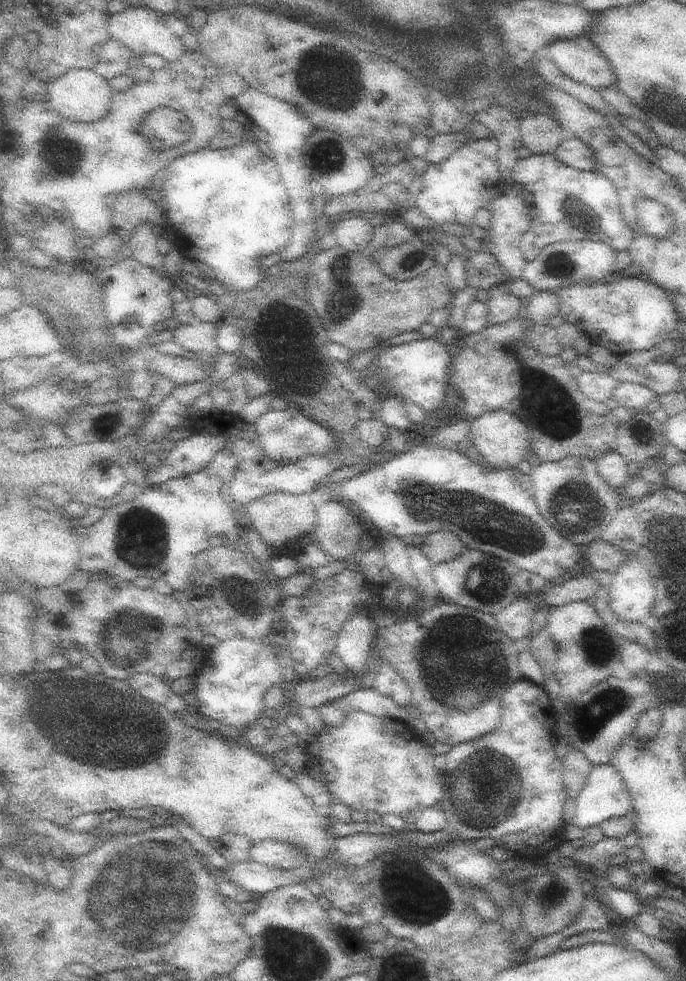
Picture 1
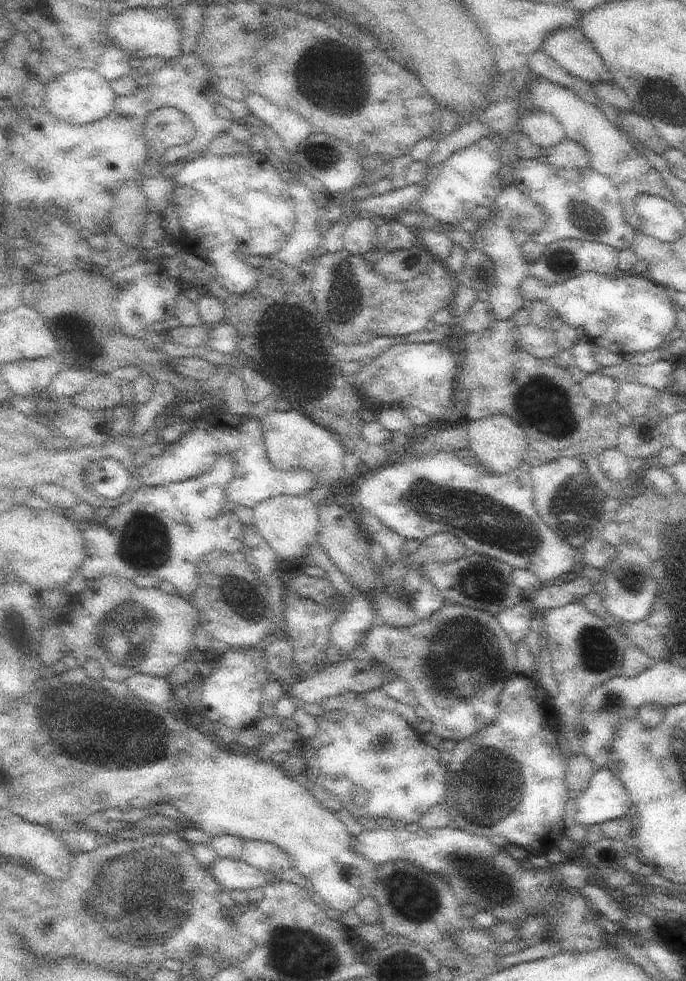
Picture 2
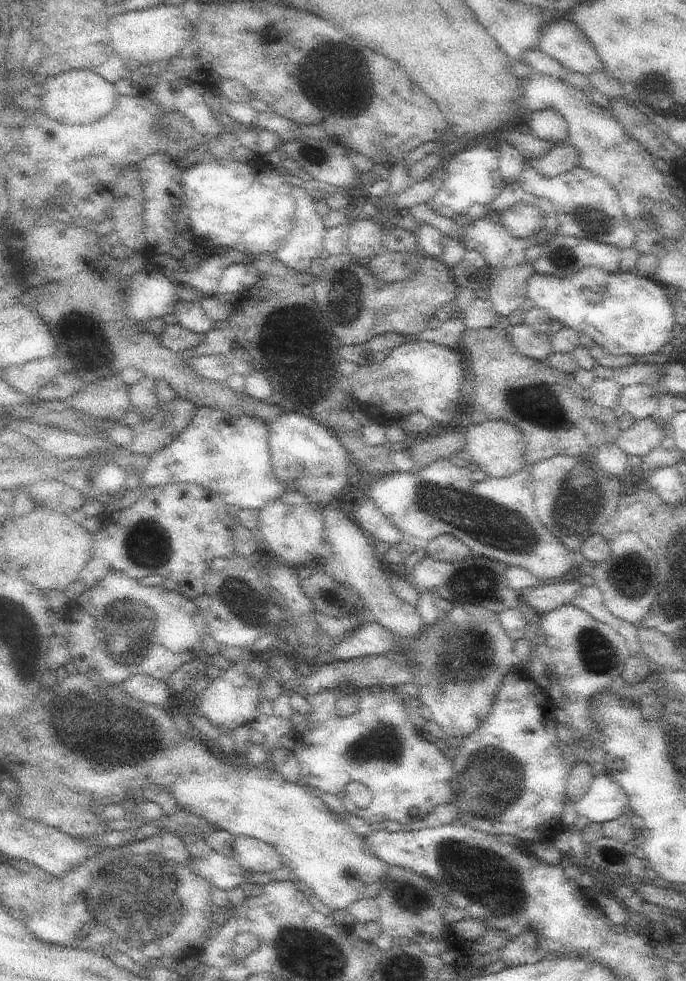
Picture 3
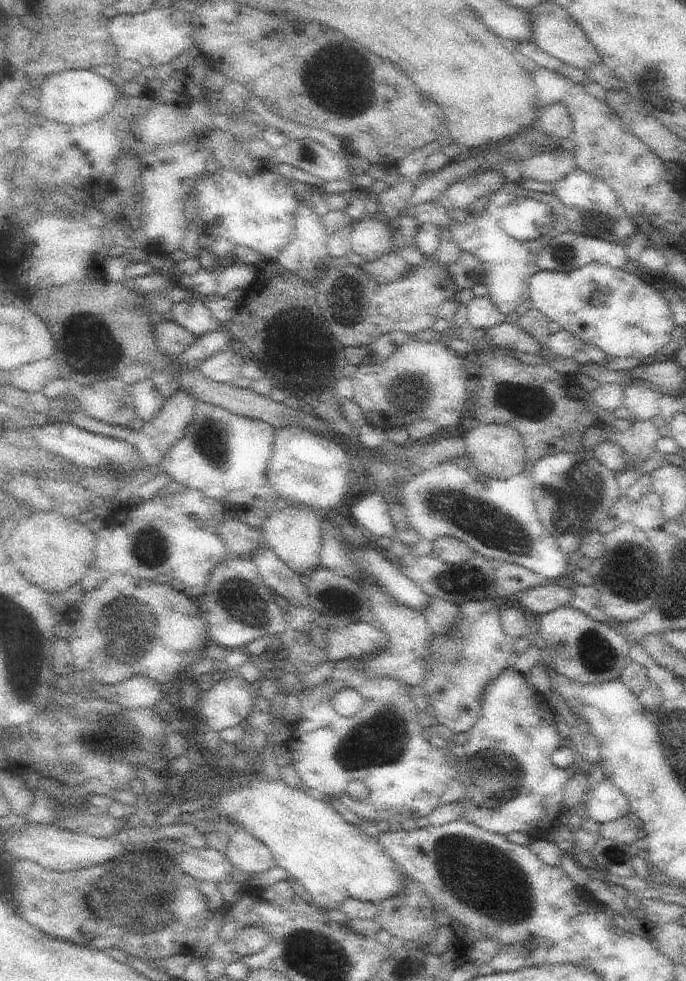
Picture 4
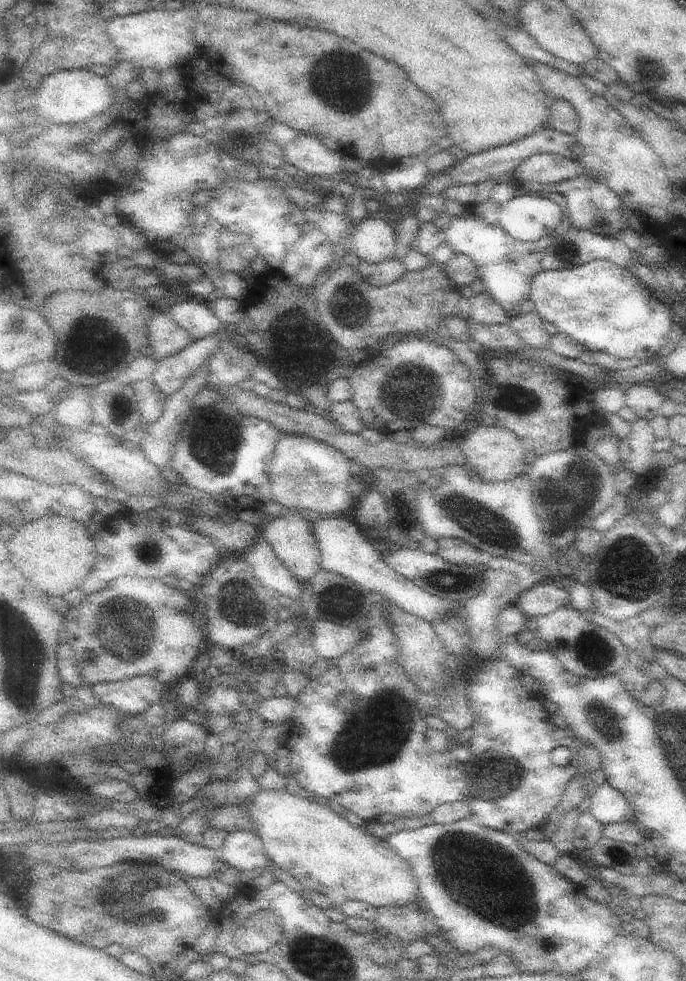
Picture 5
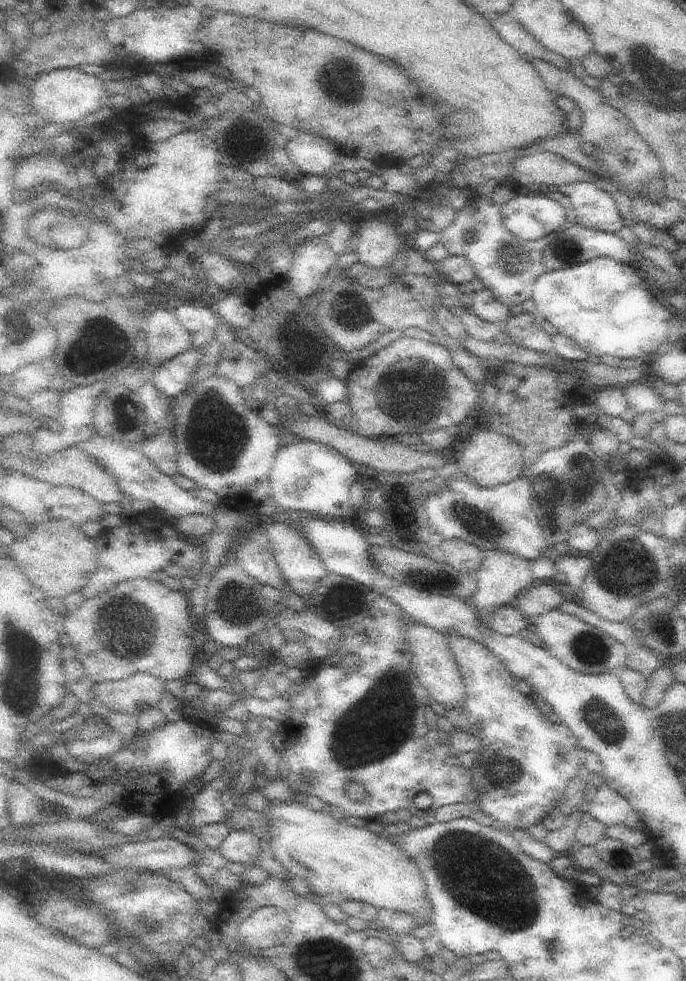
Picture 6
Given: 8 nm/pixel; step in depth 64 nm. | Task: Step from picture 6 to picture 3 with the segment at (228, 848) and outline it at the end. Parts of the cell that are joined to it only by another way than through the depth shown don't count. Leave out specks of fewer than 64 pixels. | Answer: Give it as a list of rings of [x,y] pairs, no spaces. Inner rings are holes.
[[[234,835],[232,857],[250,873],[272,872],[283,867],[279,853],[272,845],[244,835]]]

